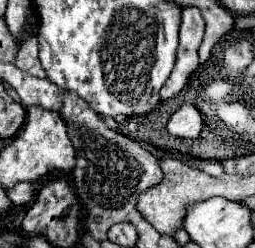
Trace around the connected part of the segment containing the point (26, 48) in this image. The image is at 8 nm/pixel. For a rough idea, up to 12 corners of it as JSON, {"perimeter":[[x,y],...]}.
{"perimeter":[[28,35],[20,43],[16,65],[46,77],[38,59],[38,38]]}

